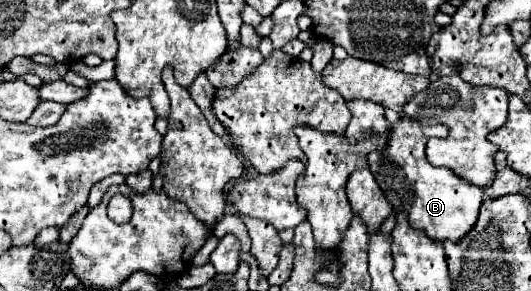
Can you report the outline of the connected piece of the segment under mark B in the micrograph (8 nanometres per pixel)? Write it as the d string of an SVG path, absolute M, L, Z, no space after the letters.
M387 110L385 118L391 122L391 134L381 156L369 156L369 170L375 176L379 188L385 192L393 210L405 210L409 216L409 224L415 230L425 232L435 242L453 242L457 244L473 224L477 222L479 208L483 202L483 192L479 186L469 184L463 178L457 178L449 168L435 168L425 158L425 144L431 136L445 138L447 128L443 124L437 126L421 126L415 120L409 120L403 112Z

